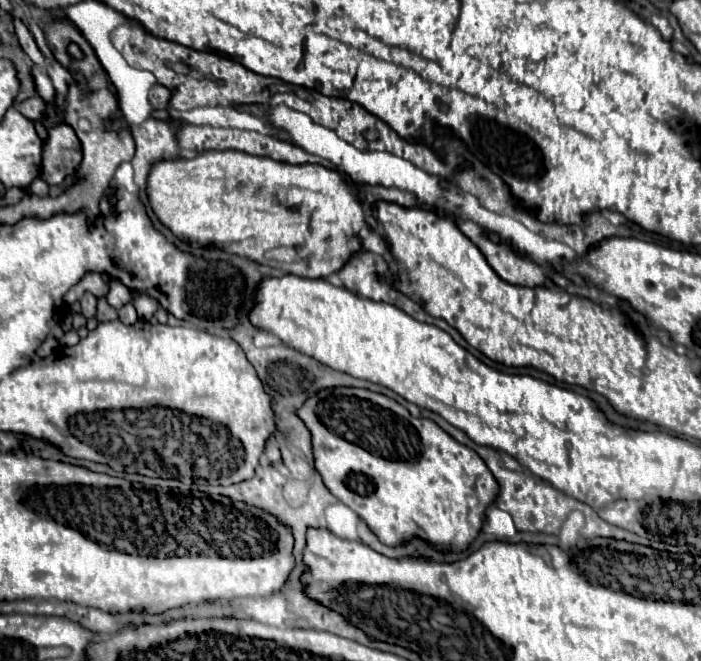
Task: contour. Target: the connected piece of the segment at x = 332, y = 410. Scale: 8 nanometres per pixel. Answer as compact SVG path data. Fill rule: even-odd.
M347 386L317 390L303 402L297 416L311 432L313 466L327 490L347 504L383 544L397 546L419 536L435 548L461 552L479 534L485 510L497 494L497 482L473 450L459 444L433 420L413 418L405 406L385 394Z

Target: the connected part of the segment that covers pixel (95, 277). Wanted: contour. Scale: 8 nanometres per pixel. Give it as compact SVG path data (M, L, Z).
M87 272L65 296L63 296L63 300L65 300L65 304L73 304L77 298L79 298L79 294L81 292L91 292L91 294L95 294L97 298L99 296L105 296L107 294L107 284L101 280L101 276L97 274L97 272Z

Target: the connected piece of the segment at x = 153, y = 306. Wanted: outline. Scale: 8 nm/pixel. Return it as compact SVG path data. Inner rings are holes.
M140 294L138 298L133 301L133 305L137 311L138 317L147 321L150 321L153 317L153 313L161 307L157 300L144 294Z

